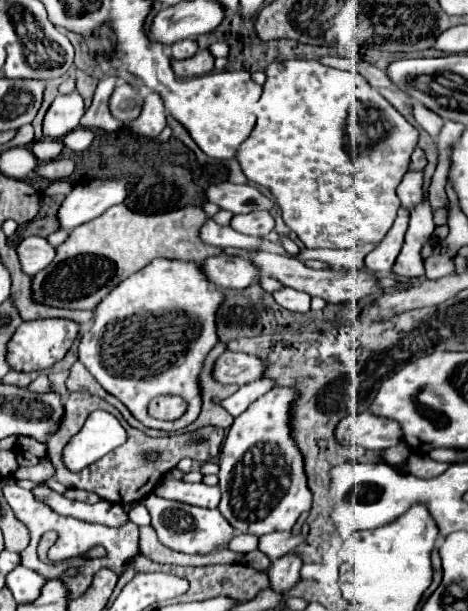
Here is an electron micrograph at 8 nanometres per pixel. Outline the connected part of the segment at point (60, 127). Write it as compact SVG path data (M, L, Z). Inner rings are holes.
M77 91L69 95L59 95L43 119L43 133L53 139L65 137L73 129L77 129L79 119L83 115L85 115L85 103Z

